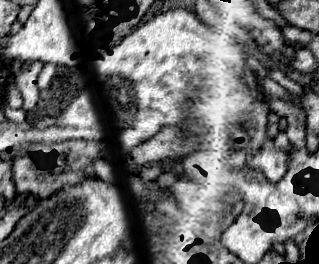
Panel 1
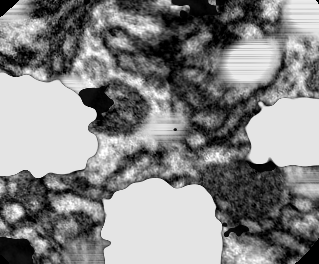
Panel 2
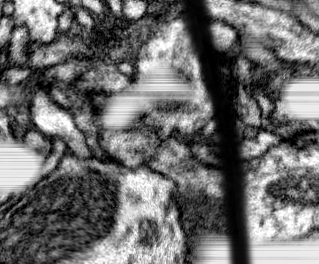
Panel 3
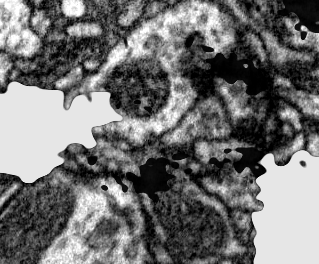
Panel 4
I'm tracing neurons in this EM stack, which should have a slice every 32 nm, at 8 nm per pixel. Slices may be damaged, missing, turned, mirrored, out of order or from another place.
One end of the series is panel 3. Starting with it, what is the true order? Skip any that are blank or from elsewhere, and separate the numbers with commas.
3, 2, 4, 1

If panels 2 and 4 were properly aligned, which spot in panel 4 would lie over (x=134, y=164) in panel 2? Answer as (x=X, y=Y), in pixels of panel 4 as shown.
(x=110, y=136)

